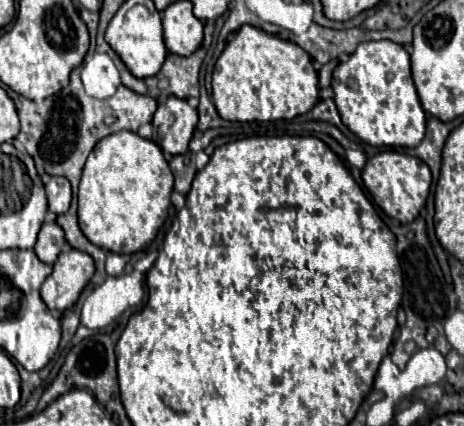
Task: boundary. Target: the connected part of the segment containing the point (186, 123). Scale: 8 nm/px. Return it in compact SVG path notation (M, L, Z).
M168 96L166 102L158 104L152 120L152 140L168 154L184 154L194 134L198 112L182 98Z

